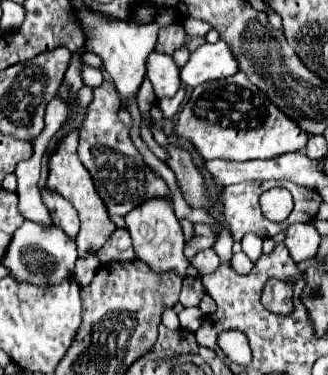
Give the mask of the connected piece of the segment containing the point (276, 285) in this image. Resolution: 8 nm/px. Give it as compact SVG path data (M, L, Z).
M270 280L264 288L262 304L274 314L288 314L292 310L292 286L280 280Z

